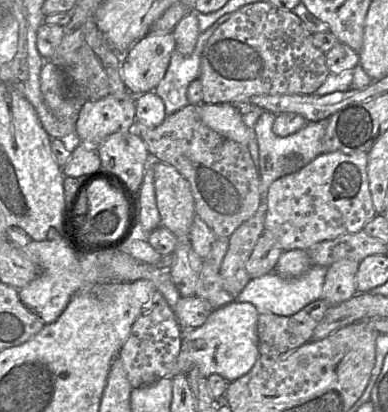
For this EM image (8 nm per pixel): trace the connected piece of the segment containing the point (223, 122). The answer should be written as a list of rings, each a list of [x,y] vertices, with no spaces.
[[[201,103],[198,106],[202,122],[220,135],[245,146],[255,138],[253,128],[245,125],[243,115],[234,104]]]

